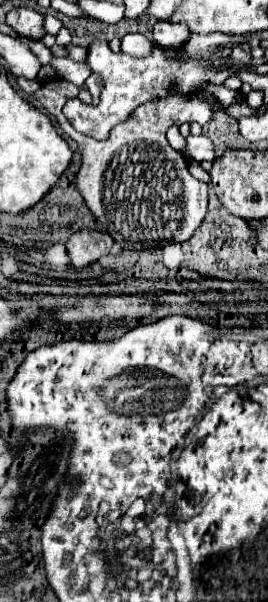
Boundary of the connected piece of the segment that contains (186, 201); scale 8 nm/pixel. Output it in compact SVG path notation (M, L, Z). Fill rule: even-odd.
M49 79L35 93L35 99L51 115L55 115L65 135L75 139L75 143L79 145L83 165L77 173L75 183L93 217L115 239L115 243L125 249L161 249L165 243L183 243L191 239L191 235L207 215L209 189L205 183L197 181L189 173L187 159L169 147L165 133L171 125L209 121L213 111L197 95L177 93L153 99L137 107L129 121L113 127L109 139L97 141L75 131L61 113L63 105L69 99L77 97L77 91L79 87L65 79ZM121 155L123 163L119 163ZM137 211L147 211L147 219L143 215L139 217Z

